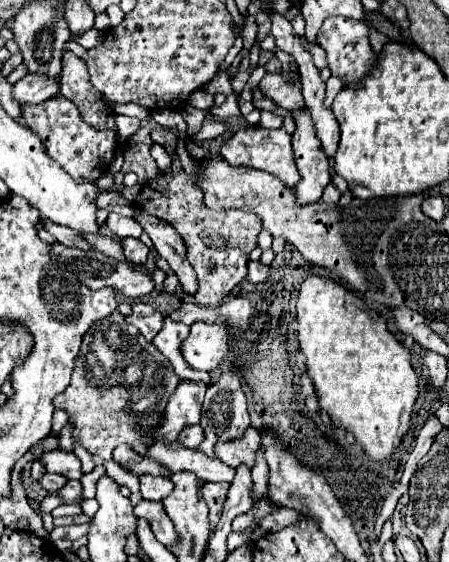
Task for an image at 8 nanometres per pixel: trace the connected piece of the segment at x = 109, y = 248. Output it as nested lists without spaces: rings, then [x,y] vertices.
[[[84,235],[92,245],[94,245],[94,249],[98,249],[98,251],[102,251],[104,255],[108,255],[108,257],[114,257],[114,259],[118,259],[118,261],[122,261],[122,263],[128,263],[126,259],[124,259],[124,253],[122,253],[122,247],[120,247],[120,243],[116,243],[114,239],[110,239],[110,237],[104,237],[104,235]]]

